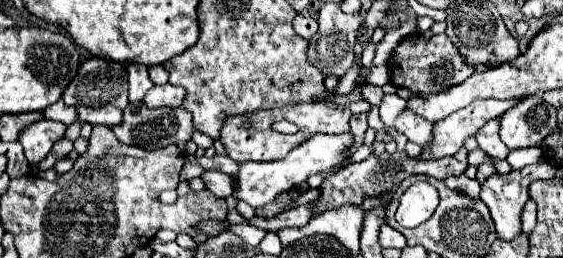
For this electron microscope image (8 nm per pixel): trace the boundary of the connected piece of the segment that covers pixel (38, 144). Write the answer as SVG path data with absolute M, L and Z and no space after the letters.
M42 118L42 120L26 126L22 130L22 134L18 136L18 142L24 146L26 160L32 166L36 166L38 162L42 162L48 156L54 142L58 138L62 138L64 134L66 134L66 124Z

